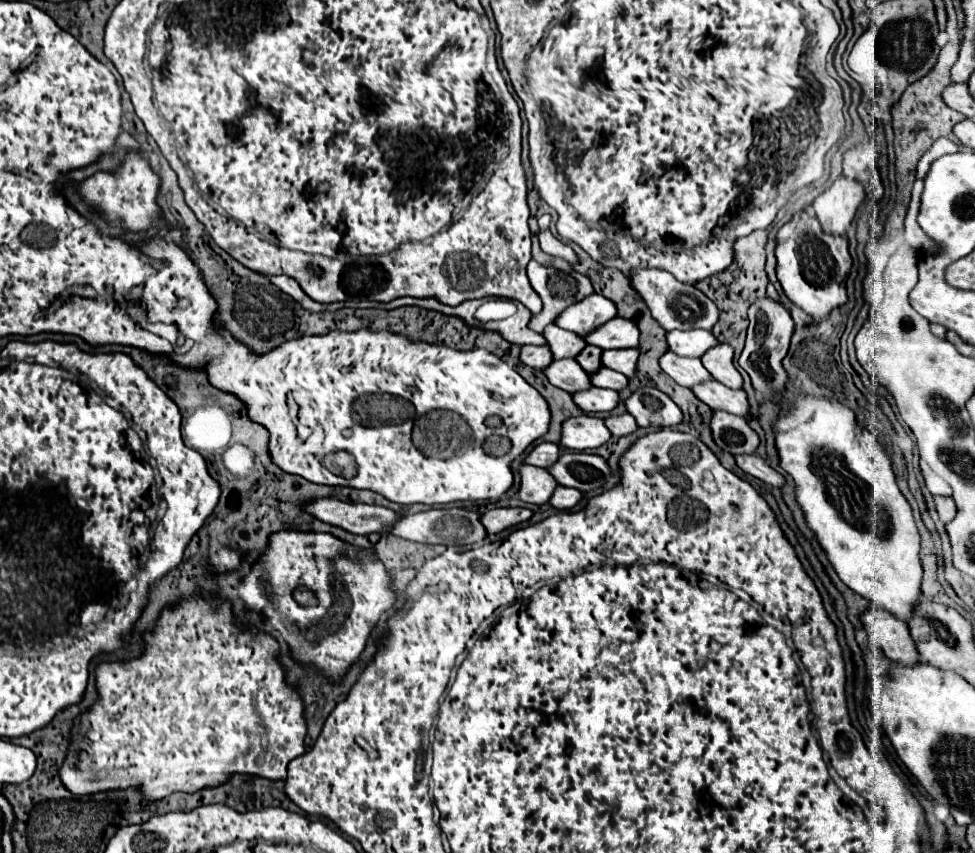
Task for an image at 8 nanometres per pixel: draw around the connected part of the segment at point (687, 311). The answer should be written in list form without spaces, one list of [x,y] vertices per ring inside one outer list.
[[[646,268],[646,270],[636,270],[630,280],[632,288],[644,298],[648,304],[652,316],[664,330],[694,330],[694,328],[704,328],[712,330],[714,324],[718,322],[718,308],[716,304],[702,294],[698,288],[690,284],[678,282],[672,274],[656,268]]]

